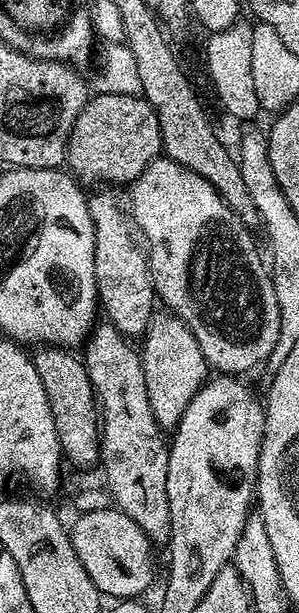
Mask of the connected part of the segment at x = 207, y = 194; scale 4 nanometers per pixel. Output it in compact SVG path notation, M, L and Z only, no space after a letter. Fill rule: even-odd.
M164 155L157 157L156 160L150 162L149 166L141 173L141 176L132 182L133 189L133 213L131 209L131 221L134 226L141 228L141 233L145 236L144 244L147 246L147 260L149 262L149 278L153 281L153 288L156 296L159 298L166 310L178 317L189 326L191 335L195 335L195 339L199 343L199 347L203 351L206 362L210 366L213 365L218 374L221 375L245 375L248 369L253 369L262 364L266 360L268 354L272 351L273 344L279 335L280 313L277 305L275 291L273 290L273 282L270 274L267 272L266 266L261 266L261 257L257 254L257 245L250 236L250 230L246 228L244 222L233 213L232 208L217 193L215 187L211 183L205 181L199 175L188 170L187 167L177 165L176 162L170 161Z

